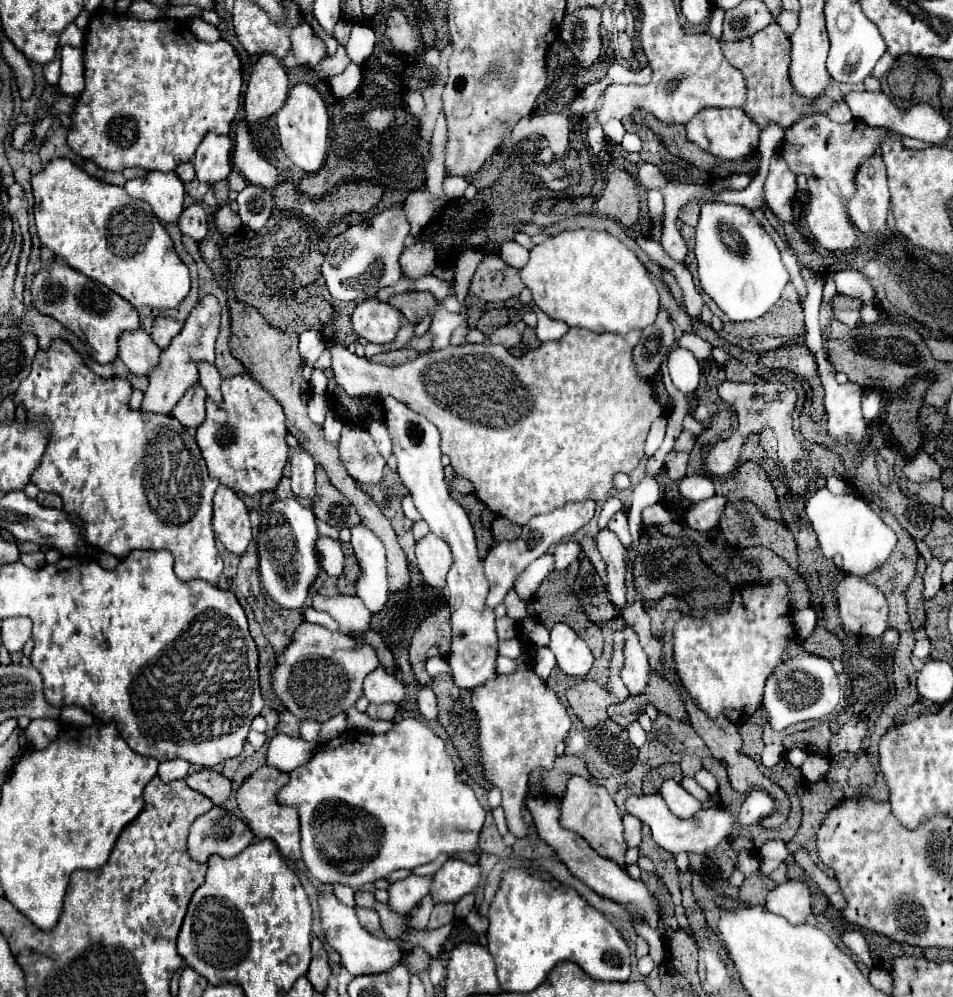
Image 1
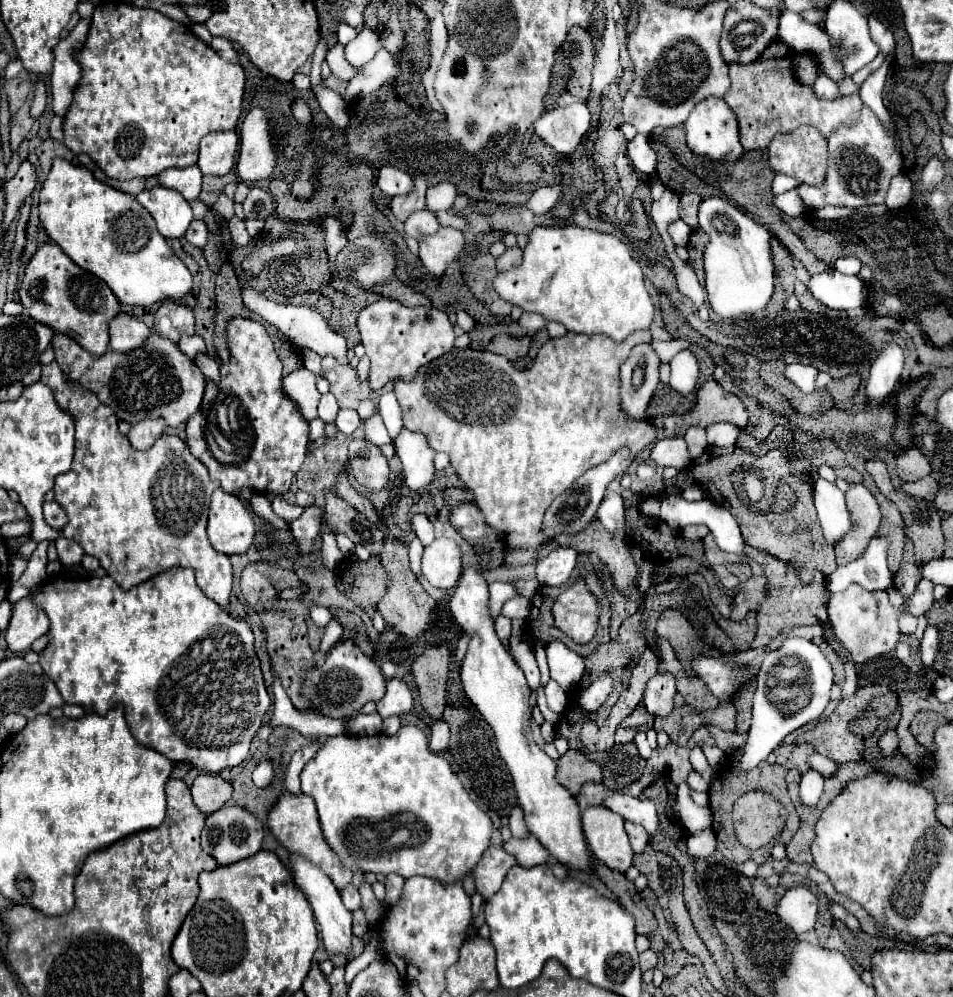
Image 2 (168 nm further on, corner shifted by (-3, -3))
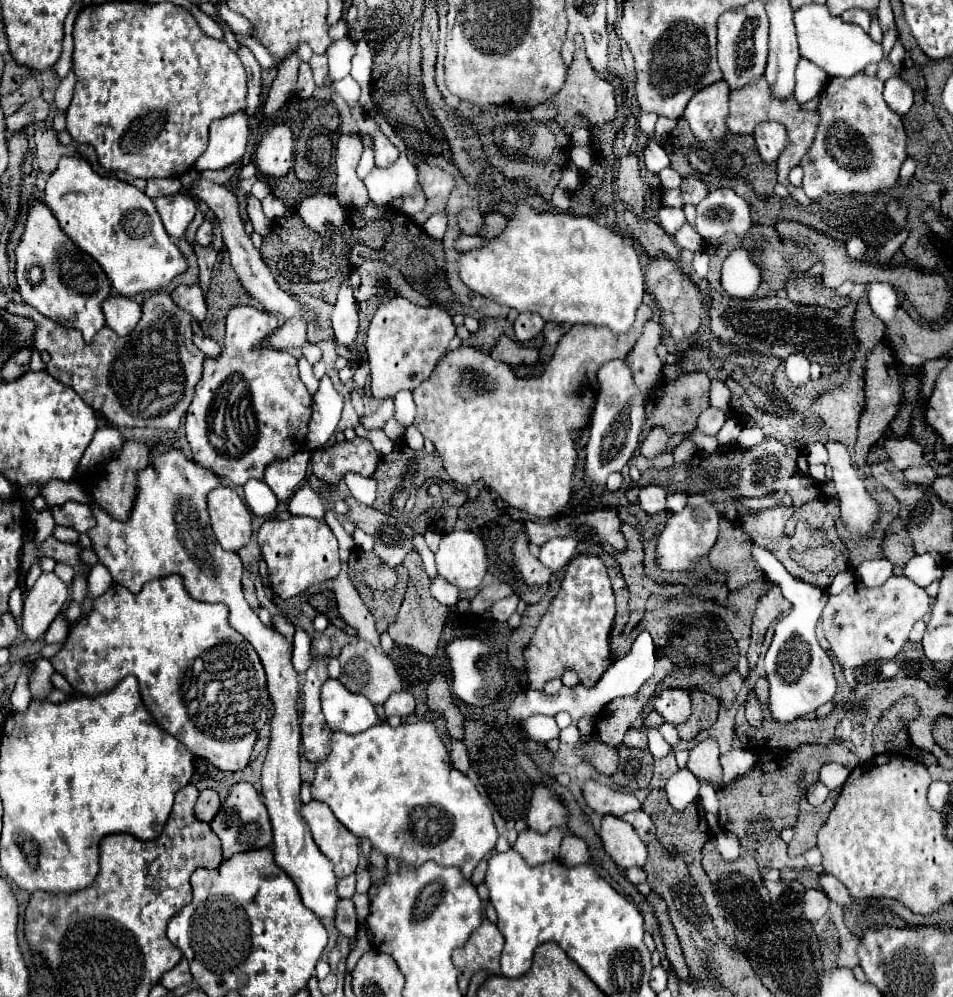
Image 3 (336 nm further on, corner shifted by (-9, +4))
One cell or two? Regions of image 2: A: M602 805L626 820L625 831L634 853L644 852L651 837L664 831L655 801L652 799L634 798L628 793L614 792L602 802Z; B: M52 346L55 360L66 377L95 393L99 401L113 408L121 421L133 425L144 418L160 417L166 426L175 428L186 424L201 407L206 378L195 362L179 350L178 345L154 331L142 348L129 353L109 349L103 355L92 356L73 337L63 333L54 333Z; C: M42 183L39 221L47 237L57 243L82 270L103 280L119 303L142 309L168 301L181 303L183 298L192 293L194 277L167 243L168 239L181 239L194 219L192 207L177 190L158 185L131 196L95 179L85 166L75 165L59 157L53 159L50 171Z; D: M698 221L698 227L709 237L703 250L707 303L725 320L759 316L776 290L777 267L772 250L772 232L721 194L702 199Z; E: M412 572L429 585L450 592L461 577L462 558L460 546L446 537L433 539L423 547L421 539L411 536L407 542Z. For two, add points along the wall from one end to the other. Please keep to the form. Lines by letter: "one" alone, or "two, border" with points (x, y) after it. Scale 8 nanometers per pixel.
A: two, border (626, 821), (629, 820), (637, 823), (650, 837)
B: one
C: two, border (134, 196), (134, 199), (148, 211), (155, 222), (156, 229), (167, 239)
D: one
E: two, border (424, 547), (419, 564), (419, 574), (421, 577)

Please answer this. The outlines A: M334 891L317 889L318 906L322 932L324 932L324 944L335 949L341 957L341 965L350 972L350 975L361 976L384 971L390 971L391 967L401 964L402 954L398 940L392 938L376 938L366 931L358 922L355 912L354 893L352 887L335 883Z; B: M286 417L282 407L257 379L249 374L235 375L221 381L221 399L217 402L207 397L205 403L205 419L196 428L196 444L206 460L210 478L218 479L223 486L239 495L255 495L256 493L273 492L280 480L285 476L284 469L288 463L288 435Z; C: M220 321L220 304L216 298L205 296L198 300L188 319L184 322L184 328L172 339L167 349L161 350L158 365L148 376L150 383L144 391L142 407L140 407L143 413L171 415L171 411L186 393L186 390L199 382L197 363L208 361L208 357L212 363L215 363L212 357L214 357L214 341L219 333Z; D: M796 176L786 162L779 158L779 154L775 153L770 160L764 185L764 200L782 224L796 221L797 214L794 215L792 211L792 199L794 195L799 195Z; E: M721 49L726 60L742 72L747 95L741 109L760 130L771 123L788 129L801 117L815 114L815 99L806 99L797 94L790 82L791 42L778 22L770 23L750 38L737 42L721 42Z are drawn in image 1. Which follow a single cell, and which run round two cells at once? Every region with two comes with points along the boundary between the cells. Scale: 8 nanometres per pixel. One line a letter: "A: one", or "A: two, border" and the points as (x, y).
A: two, border (333, 891), (340, 900), (354, 907)
B: one
C: one
D: one
E: one

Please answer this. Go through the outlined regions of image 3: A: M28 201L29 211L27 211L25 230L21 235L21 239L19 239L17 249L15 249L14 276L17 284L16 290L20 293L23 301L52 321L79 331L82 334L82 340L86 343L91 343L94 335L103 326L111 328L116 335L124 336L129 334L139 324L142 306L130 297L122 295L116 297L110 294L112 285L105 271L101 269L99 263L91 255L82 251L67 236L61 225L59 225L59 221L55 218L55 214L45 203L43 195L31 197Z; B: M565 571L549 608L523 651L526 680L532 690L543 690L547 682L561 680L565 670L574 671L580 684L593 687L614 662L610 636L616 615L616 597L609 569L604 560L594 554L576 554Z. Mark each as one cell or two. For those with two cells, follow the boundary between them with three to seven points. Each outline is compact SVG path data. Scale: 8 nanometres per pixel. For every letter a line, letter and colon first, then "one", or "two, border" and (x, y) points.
A: two, border (109, 293), (100, 304), (106, 325)
B: one

